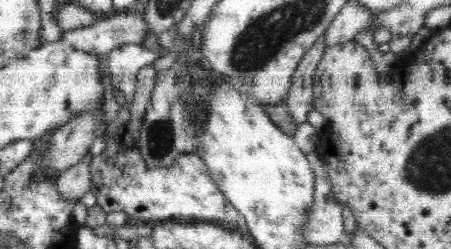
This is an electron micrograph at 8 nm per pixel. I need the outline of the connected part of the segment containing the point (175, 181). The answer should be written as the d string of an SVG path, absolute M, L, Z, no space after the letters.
M131 118L111 136L105 149L94 156L90 163L90 191L96 196L97 204L109 212L125 212L130 217L136 218L138 222L156 223L161 221L175 222L212 222L218 225L247 232L245 218L236 210L232 203L224 196L216 181L210 176L208 167L204 164L202 157L196 154L180 154L170 168L148 168L144 159L140 156L137 142L139 141L140 129L144 124L141 119Z

